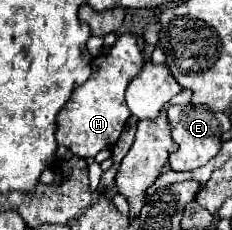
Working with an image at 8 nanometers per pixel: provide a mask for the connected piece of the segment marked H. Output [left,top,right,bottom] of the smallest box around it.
[57,35,143,159]

